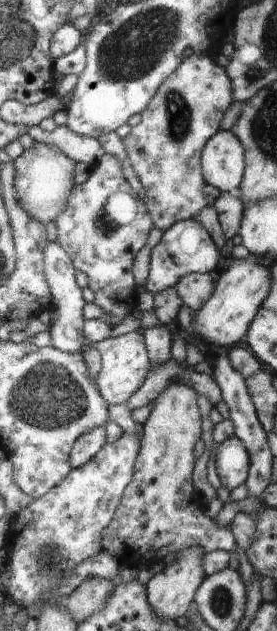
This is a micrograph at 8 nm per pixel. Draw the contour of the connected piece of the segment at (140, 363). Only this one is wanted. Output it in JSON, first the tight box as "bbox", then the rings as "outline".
{"bbox":[83,331,151,405],"outline":[[[142,331],[128,332],[115,338],[108,337],[98,343],[92,343],[84,338],[83,343],[86,346],[95,347],[101,354],[101,369],[97,378],[97,387],[102,398],[109,405],[121,405],[128,402],[134,392],[142,386],[151,369]]]}

